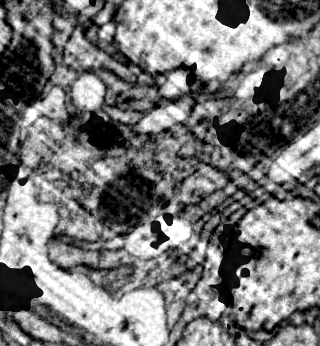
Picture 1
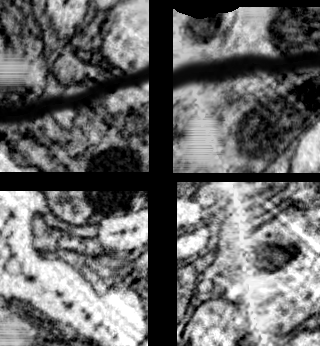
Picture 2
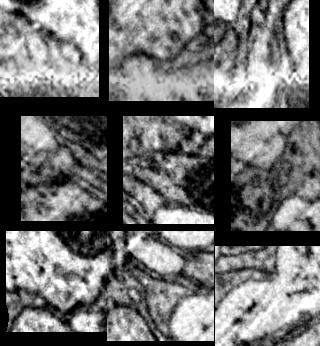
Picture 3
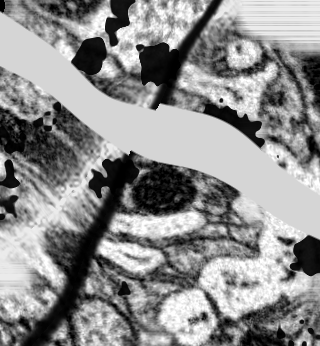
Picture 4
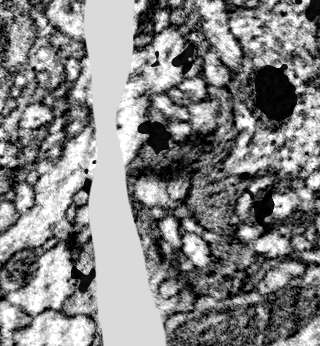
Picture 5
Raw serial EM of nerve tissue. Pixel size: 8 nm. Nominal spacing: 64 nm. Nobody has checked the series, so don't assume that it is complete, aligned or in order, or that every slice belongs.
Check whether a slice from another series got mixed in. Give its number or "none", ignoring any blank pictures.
5

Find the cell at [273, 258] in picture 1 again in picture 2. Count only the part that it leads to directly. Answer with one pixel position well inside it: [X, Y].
[309, 264]

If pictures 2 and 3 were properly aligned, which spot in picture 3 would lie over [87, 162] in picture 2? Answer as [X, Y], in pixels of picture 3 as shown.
[242, 193]

